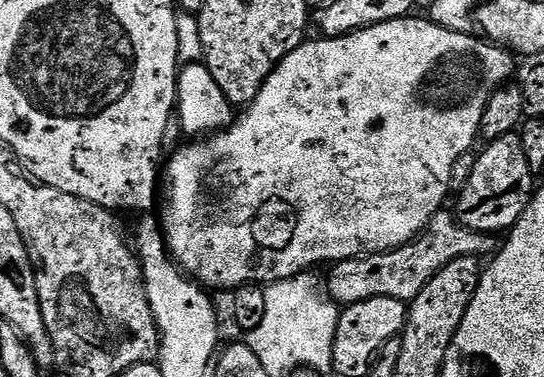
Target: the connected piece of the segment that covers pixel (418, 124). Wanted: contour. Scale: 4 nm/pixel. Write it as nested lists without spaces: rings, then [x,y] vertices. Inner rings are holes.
[[[429,18],[411,19],[386,20],[359,32],[350,32],[348,36],[308,39],[272,70],[257,98],[236,115],[229,127],[206,138],[184,143],[169,157],[161,172],[161,203],[157,208],[157,219],[172,260],[187,276],[208,289],[266,286],[302,276],[314,269],[311,268],[314,264],[330,266],[340,260],[392,252],[423,234],[428,222],[446,205],[443,203],[447,200],[447,191],[453,188],[456,175],[455,163],[474,146],[475,140],[480,139],[479,127],[487,104],[498,88],[510,81],[507,79],[515,72],[516,57],[486,38],[445,30]]]

